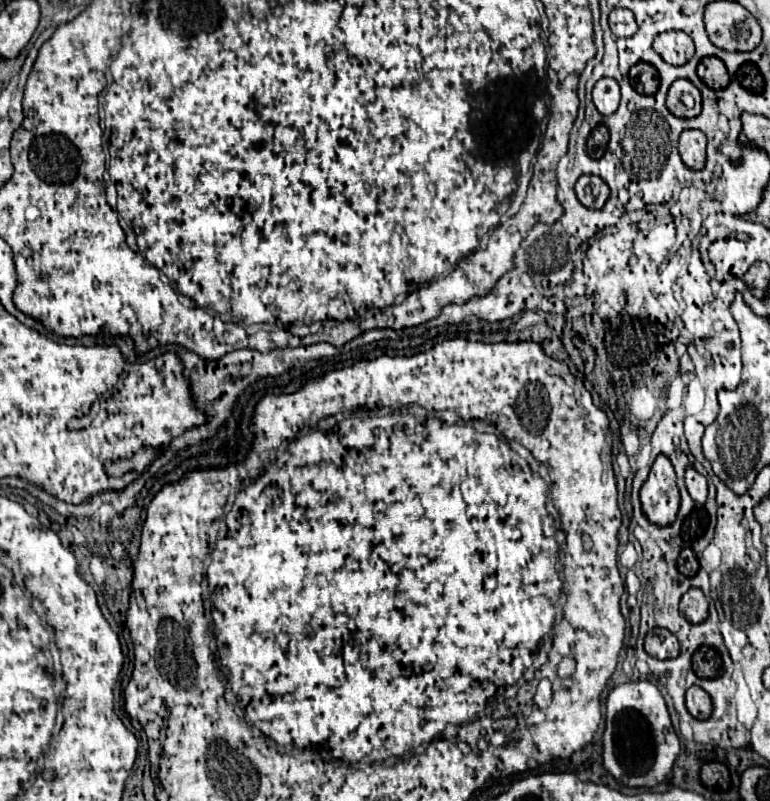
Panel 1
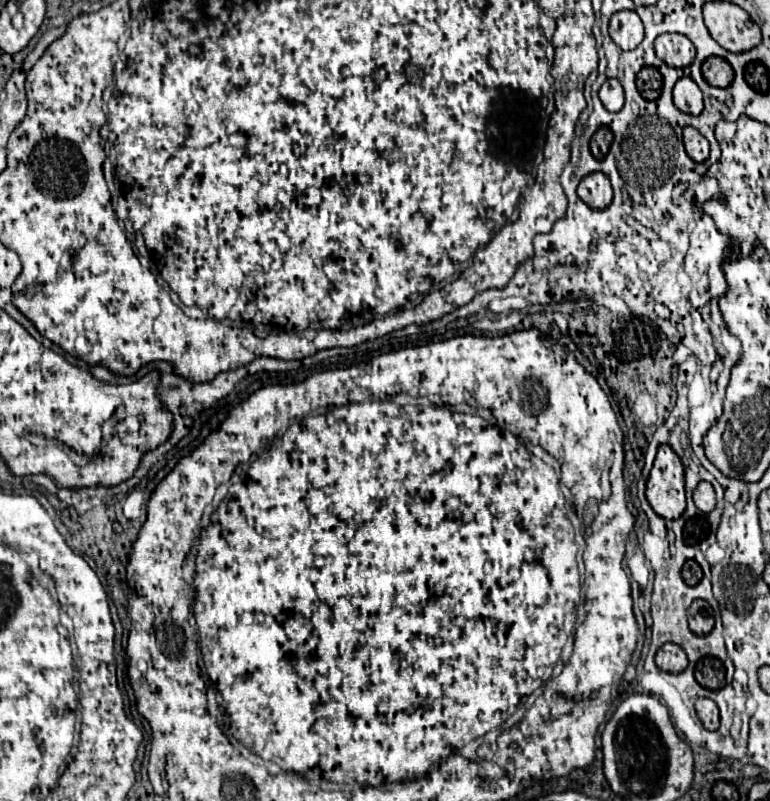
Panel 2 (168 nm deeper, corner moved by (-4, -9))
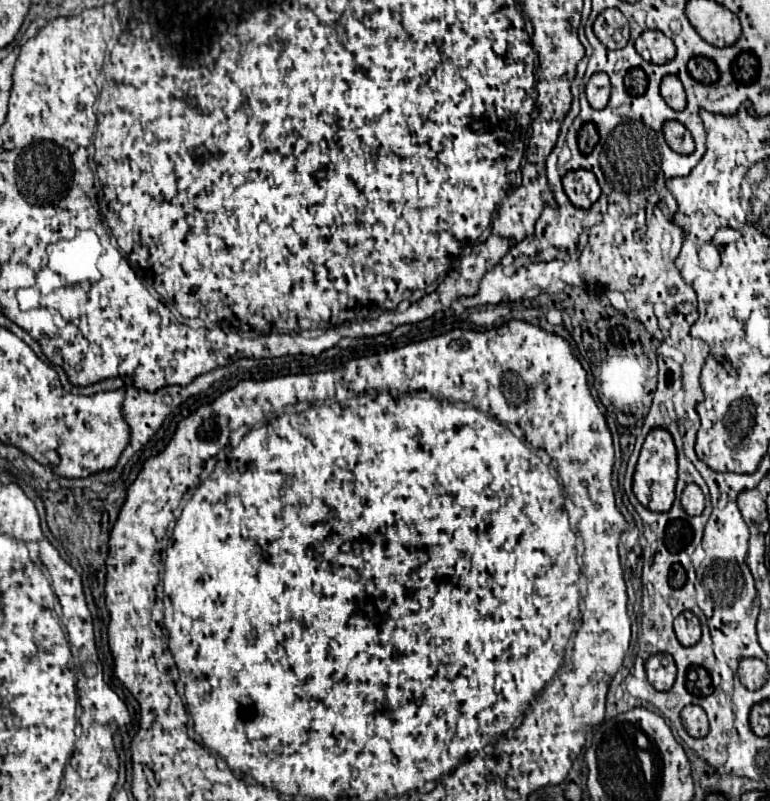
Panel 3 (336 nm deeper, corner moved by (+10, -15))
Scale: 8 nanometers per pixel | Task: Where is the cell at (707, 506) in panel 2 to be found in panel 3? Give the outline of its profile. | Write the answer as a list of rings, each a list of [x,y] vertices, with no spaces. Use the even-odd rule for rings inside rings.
[[[690,483],[682,493],[682,507],[688,515],[700,515],[704,511],[704,495],[702,489]]]

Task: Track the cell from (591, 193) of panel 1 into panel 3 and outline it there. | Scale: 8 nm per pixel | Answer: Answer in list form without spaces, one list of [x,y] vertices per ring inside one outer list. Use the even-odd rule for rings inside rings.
[[[588,169],[568,171],[562,177],[562,183],[564,183],[564,191],[566,191],[568,199],[576,207],[588,209],[600,197],[600,185],[596,181],[596,175],[592,171],[588,171]]]

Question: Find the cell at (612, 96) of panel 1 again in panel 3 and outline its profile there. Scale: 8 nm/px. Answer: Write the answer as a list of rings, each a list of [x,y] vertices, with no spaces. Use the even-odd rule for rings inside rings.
[[[594,73],[586,85],[588,103],[594,109],[604,109],[610,99],[610,79],[606,73]]]

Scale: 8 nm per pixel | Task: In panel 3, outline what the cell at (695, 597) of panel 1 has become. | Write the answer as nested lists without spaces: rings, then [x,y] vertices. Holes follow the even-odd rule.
[[[684,611],[676,617],[674,621],[674,631],[676,631],[676,637],[678,641],[684,645],[684,647],[692,647],[700,641],[700,621],[694,613],[690,611]]]

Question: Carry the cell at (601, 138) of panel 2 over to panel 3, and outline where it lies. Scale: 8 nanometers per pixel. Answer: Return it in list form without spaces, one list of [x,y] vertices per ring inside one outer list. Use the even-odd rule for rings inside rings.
[[[584,123],[580,129],[580,145],[582,147],[590,147],[598,141],[598,131],[594,123]]]

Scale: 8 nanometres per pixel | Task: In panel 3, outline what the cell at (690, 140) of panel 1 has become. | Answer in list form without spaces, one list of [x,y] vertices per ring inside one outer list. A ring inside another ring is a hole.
[[[666,121],[664,137],[666,137],[666,143],[680,155],[690,155],[694,151],[694,139],[680,121]]]

